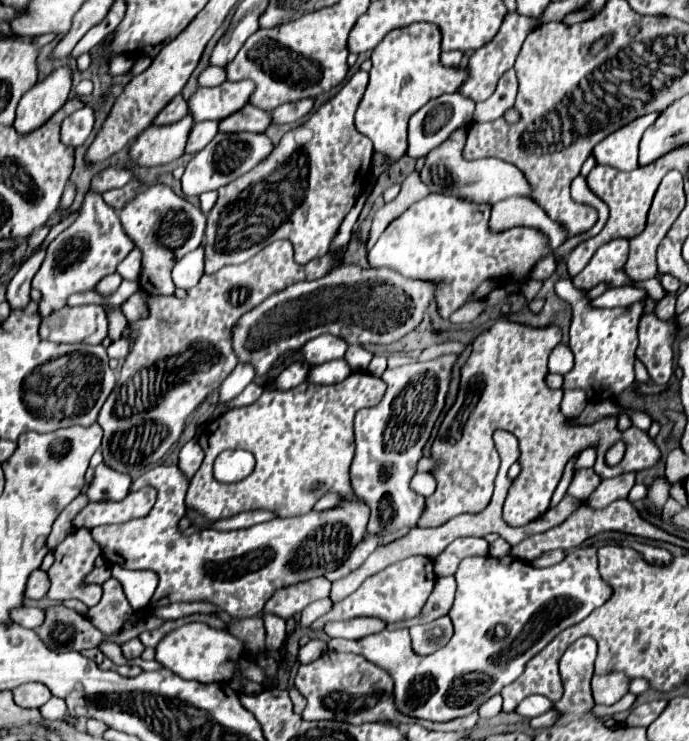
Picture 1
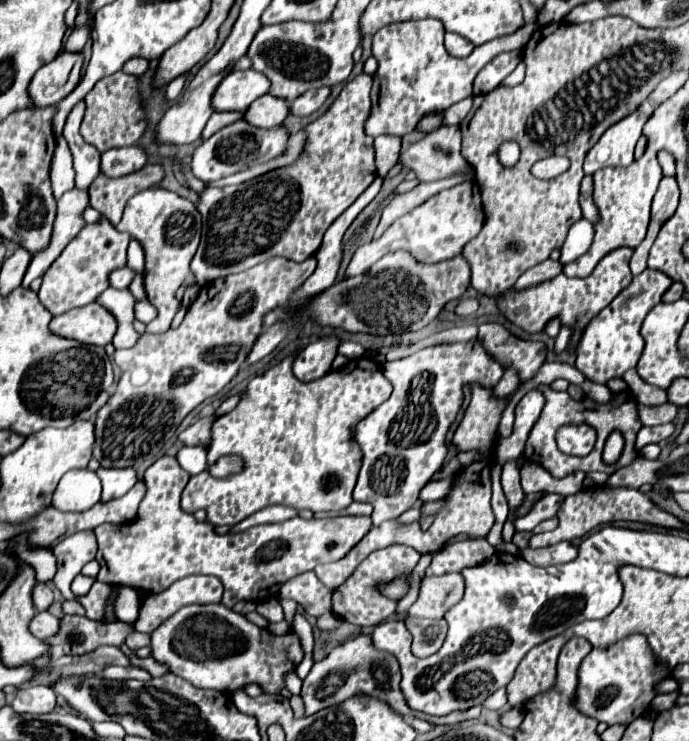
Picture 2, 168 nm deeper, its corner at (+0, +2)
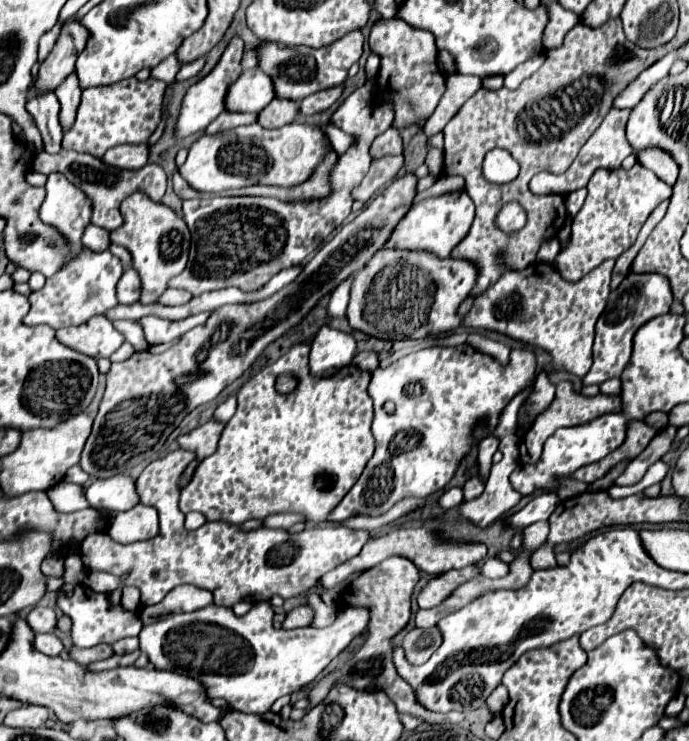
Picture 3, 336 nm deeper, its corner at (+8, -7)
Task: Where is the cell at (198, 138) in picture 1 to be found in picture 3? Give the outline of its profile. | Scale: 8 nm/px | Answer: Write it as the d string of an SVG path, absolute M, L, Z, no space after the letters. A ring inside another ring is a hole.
M223 111L217 119L213 119L205 133L207 135L217 135L221 131L227 131L227 129L233 129L233 127L239 127L239 125L251 125L255 123L255 115L253 113L229 113L229 111Z

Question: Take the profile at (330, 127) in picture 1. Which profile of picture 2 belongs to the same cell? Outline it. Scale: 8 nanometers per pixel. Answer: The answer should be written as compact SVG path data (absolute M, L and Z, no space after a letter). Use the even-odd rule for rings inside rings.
M365 72L345 84L337 100L331 104L331 108L305 128L307 148L305 154L293 166L273 170L257 180L239 186L207 188L199 194L197 210L203 216L203 232L201 246L191 262L191 272L199 286L207 286L207 282L213 282L235 272L245 272L273 256L285 256L293 262L303 262L317 252L323 234L335 222L335 218L339 218L377 178L373 138L365 134L365 118L369 118L371 110L371 84L373 78Z

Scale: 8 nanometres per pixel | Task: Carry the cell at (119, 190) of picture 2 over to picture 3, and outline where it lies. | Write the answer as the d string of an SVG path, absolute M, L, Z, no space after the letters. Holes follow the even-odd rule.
M41 151L33 163L33 169L39 171L39 173L53 173L53 171L61 171L67 175L67 179L71 183L79 183L81 191L89 197L89 201L93 203L93 215L91 215L91 223L93 225L99 225L107 231L113 231L117 229L123 219L121 219L121 213L119 213L119 203L129 197L131 193L135 191L143 191L147 193L153 201L161 201L163 195L165 195L165 187L167 187L167 177L165 177L165 171L159 167L159 165L145 165L141 169L135 169L135 171L123 171L123 169L115 169L115 167L109 167L105 163L101 163L101 159L93 157L93 155L81 155L81 153L75 153L75 151L61 151L57 155L49 155L45 151Z

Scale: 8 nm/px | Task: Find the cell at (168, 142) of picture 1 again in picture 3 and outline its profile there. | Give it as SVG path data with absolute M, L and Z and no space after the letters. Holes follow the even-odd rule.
M233 37L231 43L227 45L227 49L223 51L219 63L213 67L213 71L187 89L187 93L183 97L183 103L181 103L179 117L177 117L175 133L173 133L175 139L187 139L195 133L201 133L223 111L223 99L225 99L225 93L227 93L227 87L231 83L235 83L237 77L241 75L241 65L239 65L241 57L243 57L243 41L239 37Z

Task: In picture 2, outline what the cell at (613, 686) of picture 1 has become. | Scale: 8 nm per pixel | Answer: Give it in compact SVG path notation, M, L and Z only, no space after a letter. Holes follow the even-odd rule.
M629 634L623 640L609 644L607 648L593 648L579 666L579 682L573 706L581 714L595 718L597 722L613 724L631 724L635 718L641 718L649 712L651 700L657 696L655 686L669 676L665 664L661 664L643 634Z

